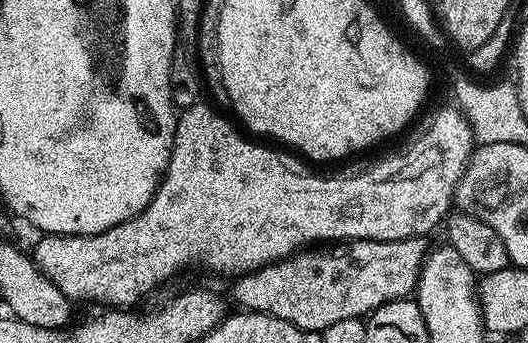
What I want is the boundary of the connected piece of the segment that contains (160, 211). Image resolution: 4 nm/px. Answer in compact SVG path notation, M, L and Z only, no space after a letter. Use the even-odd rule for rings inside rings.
M200 101L191 107L184 107L178 112L175 120L175 140L171 146L171 156L167 162L167 168L163 171L163 178L155 195L149 201L149 205L141 213L137 213L137 217L133 217L121 225L113 225L113 229L105 229L99 235L49 235L43 233L38 236L39 240L35 243L35 251L33 250L34 261L39 266L39 271L45 277L49 277L49 281L53 281L53 285L57 285L57 289L61 289L61 293L65 293L67 299L72 301L92 299L95 303L107 303L103 305L111 309L131 309L136 306L134 303L141 302L150 291L155 291L162 283L169 282L178 271L185 270L190 263L200 263L207 271L220 271L223 275L232 274L231 276L238 277L246 275L248 271L255 271L258 267L276 263L278 259L286 259L288 255L302 252L304 249L310 248L307 247L310 243L331 245L336 241L352 239L397 241L398 239L430 236L430 231L438 223L440 226L452 210L455 202L455 190L471 161L471 153L477 146L475 134L467 124L467 118L463 116L458 106L450 105L451 107L441 108L432 117L431 124L412 143L405 144L400 151L395 151L392 155L377 160L368 171L359 171L356 175L347 175L344 179L338 179L335 175L318 175L317 172L310 171L307 168L310 166L302 158L296 157L286 150L276 149L274 146L264 145L259 141L252 141L242 130L235 131L236 124L230 118L227 120L225 116L218 115L214 111L216 108L210 102L207 102L208 104L206 102Z

